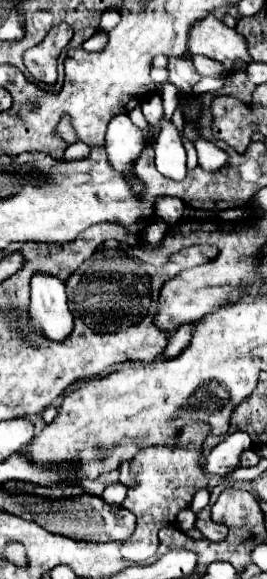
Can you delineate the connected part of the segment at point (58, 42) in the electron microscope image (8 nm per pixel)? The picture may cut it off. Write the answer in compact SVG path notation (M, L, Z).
M58 24L46 34L46 38L40 44L36 44L24 54L24 66L28 68L36 82L44 84L56 82L56 62L62 48L70 42L70 38L72 28L68 24Z

